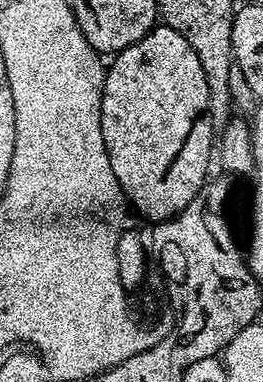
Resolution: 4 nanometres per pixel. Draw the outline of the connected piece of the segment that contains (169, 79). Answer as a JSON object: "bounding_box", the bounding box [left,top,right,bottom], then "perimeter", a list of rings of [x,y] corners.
{"bounding_box":[101,24,215,223],"perimeter":[[[158,24],[153,31],[143,40],[131,44],[127,48],[117,51],[112,55],[105,71],[105,87],[101,89],[101,127],[103,128],[103,144],[107,148],[107,156],[111,160],[111,172],[115,172],[115,180],[119,180],[121,191],[125,193],[128,205],[133,206],[145,218],[150,218],[150,223],[163,222],[167,218],[174,218],[177,213],[187,208],[191,200],[196,196],[201,187],[205,185],[209,174],[209,157],[215,154],[215,131],[213,121],[209,119],[209,93],[207,92],[207,76],[203,72],[203,64],[199,64],[199,56],[195,56],[195,48],[175,32],[175,28]]]}

